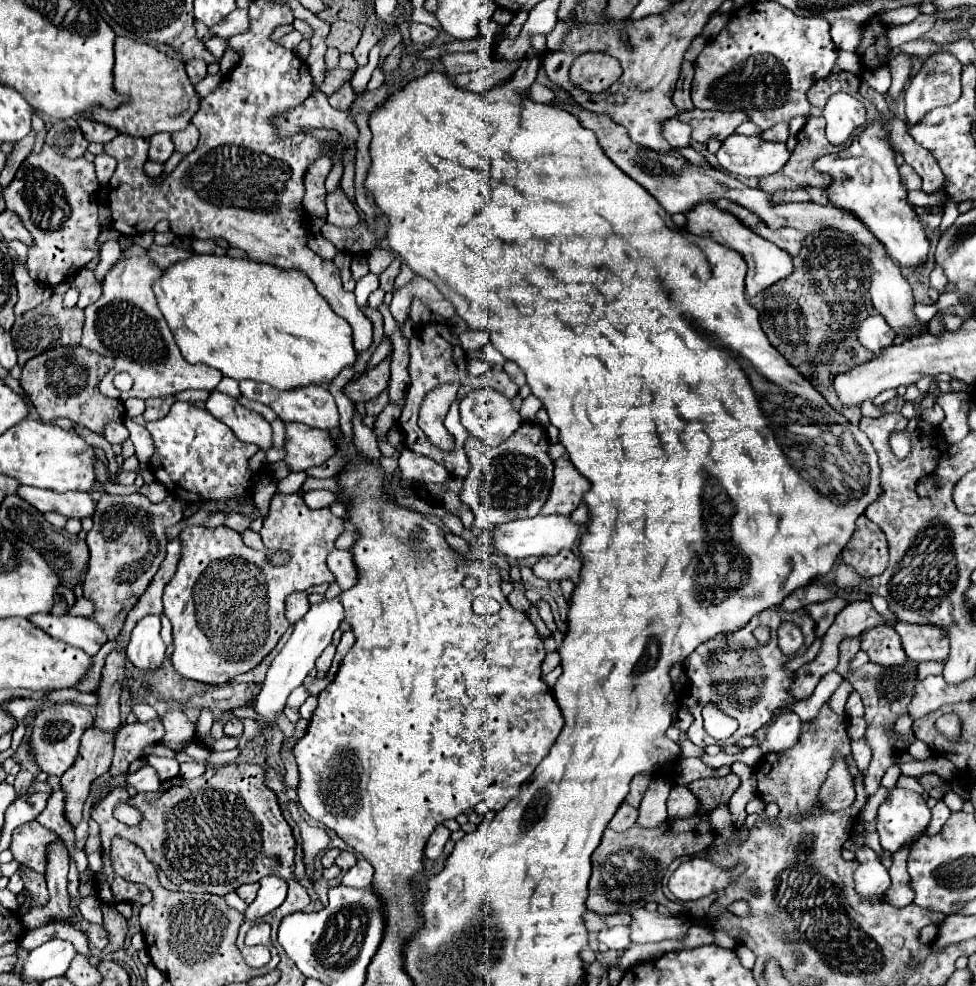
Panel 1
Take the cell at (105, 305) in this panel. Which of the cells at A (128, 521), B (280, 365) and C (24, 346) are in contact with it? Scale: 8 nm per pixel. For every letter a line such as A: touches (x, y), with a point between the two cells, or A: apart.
A: apart
B: touches (173, 334)
C: touches (82, 326)

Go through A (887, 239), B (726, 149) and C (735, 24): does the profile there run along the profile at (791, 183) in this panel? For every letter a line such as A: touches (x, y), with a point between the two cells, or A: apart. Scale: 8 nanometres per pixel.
A: touches (823, 156)
B: touches (779, 170)
C: touches (814, 117)

